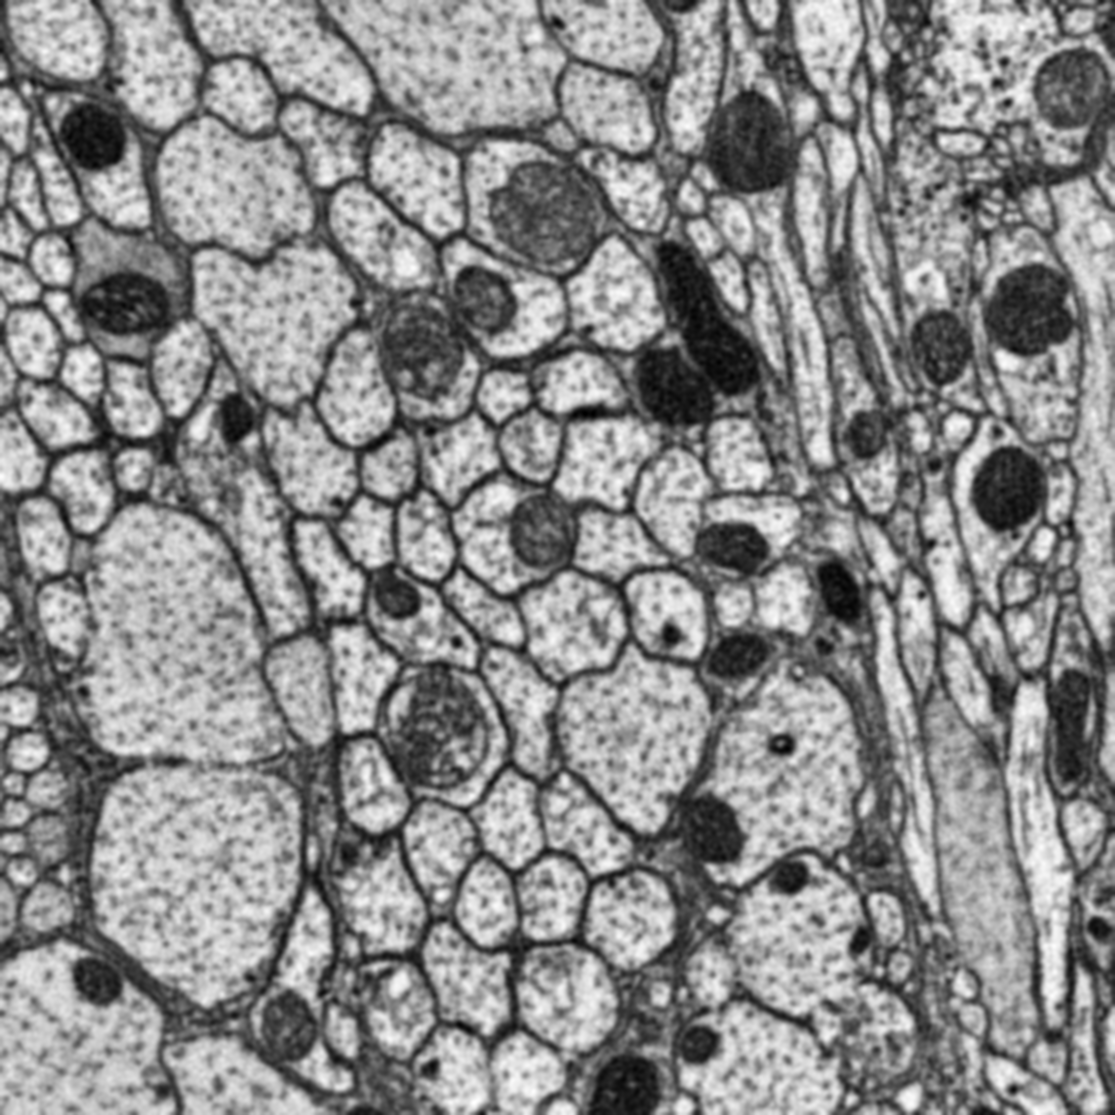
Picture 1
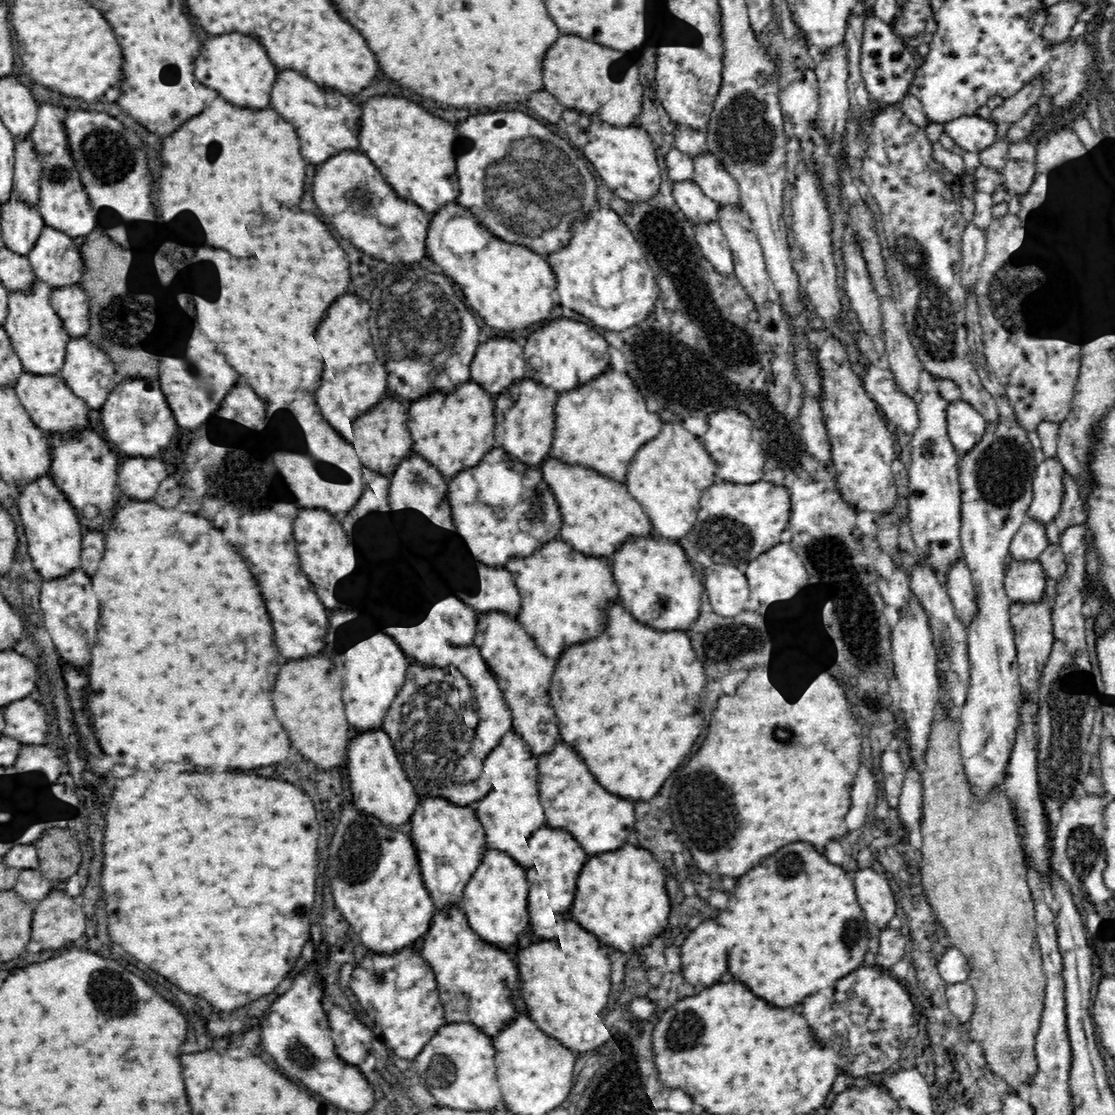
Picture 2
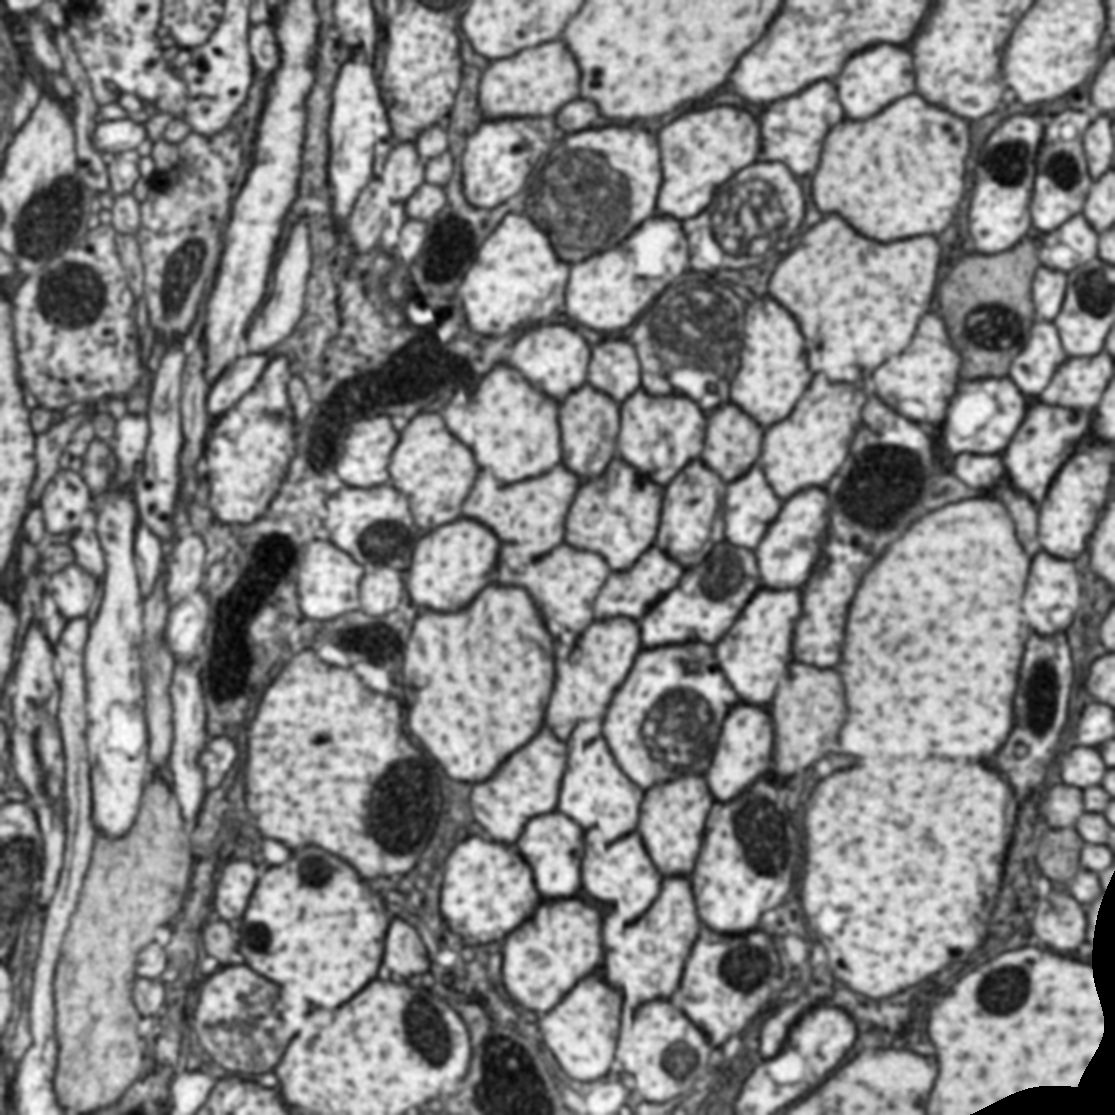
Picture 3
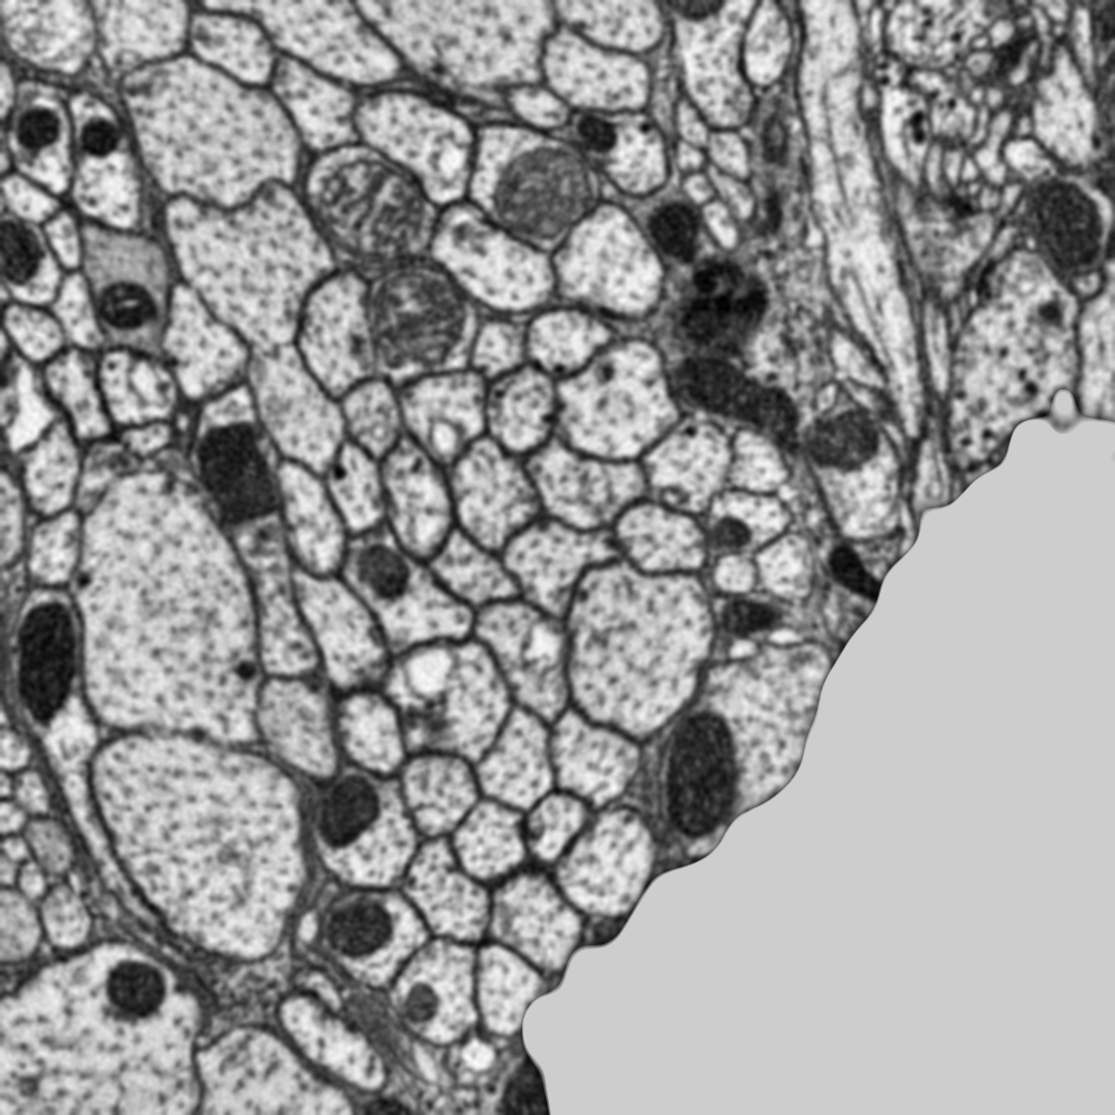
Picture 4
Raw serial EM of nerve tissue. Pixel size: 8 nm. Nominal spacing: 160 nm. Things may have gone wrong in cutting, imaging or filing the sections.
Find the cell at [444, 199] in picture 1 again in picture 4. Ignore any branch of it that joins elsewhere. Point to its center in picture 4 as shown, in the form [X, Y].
[432, 143]

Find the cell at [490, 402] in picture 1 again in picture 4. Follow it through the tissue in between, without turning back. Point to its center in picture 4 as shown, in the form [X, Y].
[500, 350]

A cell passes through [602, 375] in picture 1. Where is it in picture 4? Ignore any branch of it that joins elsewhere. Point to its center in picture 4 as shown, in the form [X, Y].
[563, 340]

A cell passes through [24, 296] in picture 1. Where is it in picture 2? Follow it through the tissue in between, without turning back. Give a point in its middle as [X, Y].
[15, 271]

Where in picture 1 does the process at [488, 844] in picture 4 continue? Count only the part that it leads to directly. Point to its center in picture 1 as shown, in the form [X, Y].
[487, 912]

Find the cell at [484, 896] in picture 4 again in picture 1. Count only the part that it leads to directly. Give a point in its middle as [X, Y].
[472, 988]

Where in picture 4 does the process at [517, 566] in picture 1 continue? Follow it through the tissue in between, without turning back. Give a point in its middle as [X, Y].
[493, 501]

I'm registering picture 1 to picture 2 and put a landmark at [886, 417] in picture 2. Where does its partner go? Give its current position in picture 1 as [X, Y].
[892, 430]

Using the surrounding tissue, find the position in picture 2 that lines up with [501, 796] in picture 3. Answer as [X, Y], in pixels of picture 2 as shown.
[604, 794]

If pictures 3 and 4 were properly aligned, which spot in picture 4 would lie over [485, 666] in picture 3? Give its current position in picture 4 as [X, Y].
[632, 651]

